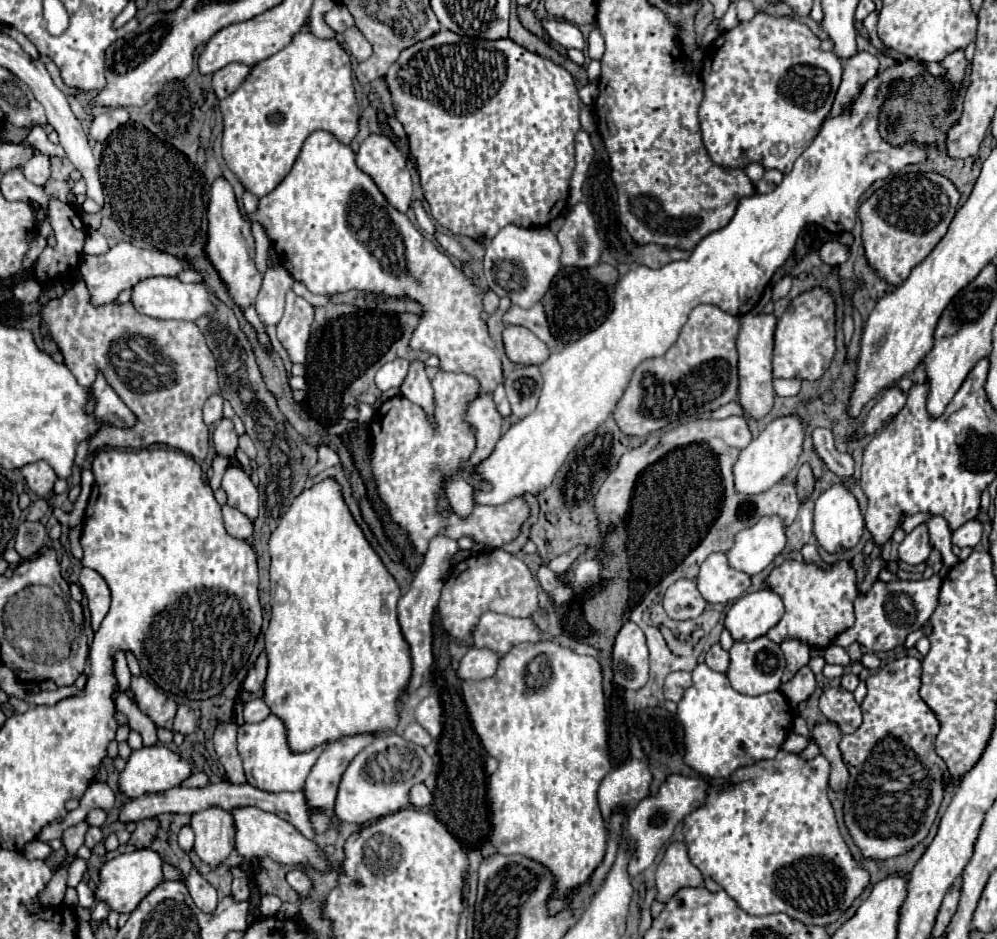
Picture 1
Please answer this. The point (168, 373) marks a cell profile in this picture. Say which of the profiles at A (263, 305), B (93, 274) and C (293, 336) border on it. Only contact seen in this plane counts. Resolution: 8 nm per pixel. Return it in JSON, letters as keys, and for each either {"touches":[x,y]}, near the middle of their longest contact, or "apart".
{"A":"apart","B":{"touches":[90,295]},"C":"apart"}

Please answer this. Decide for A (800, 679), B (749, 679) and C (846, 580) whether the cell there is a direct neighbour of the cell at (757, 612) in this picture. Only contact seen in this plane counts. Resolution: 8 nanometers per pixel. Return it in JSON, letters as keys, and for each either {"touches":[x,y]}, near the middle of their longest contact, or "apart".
{"A":"apart","B":{"touches":[750,639]},"C":{"touches":[783,605]}}

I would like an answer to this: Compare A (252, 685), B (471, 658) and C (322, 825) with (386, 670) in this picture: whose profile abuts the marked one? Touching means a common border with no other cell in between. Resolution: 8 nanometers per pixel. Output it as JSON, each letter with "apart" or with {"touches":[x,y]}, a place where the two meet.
{"A":{"touches":[266,669]},"B":"apart","C":{"touches":[351,734]}}

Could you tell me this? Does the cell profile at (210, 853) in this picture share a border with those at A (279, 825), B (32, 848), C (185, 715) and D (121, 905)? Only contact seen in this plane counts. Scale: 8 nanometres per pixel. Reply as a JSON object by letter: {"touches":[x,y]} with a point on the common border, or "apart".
{"A":{"touches":[233,829]},"B":"apart","C":"apart","D":"apart"}

